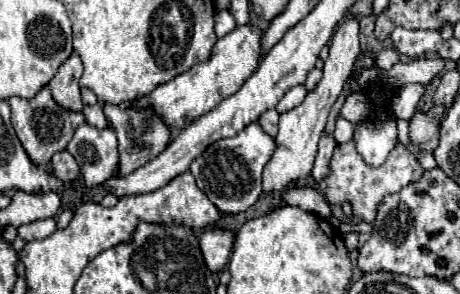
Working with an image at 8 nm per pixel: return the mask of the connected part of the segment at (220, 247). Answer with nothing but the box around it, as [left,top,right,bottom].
[200,228,234,272]

